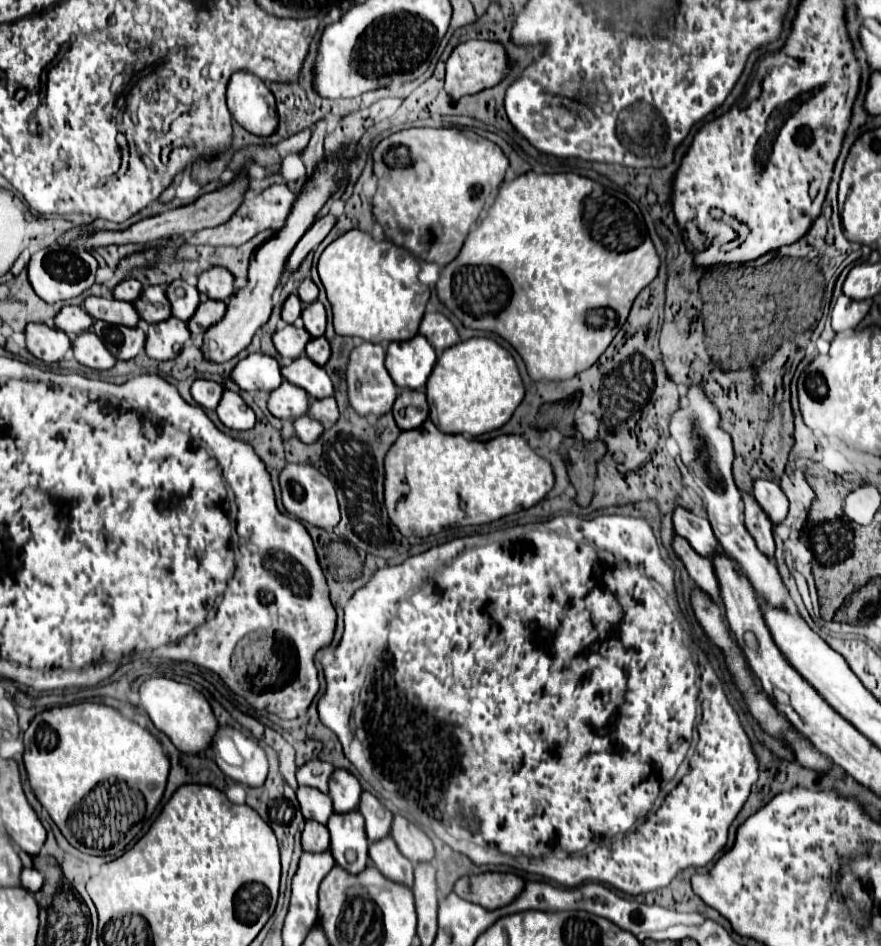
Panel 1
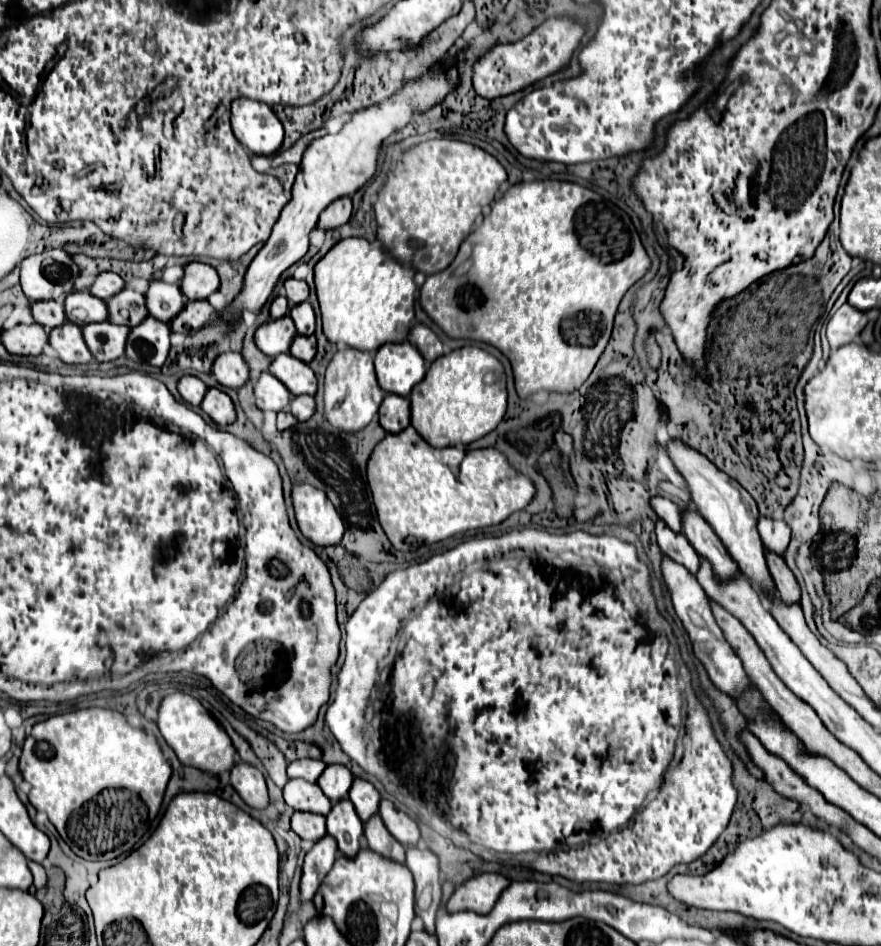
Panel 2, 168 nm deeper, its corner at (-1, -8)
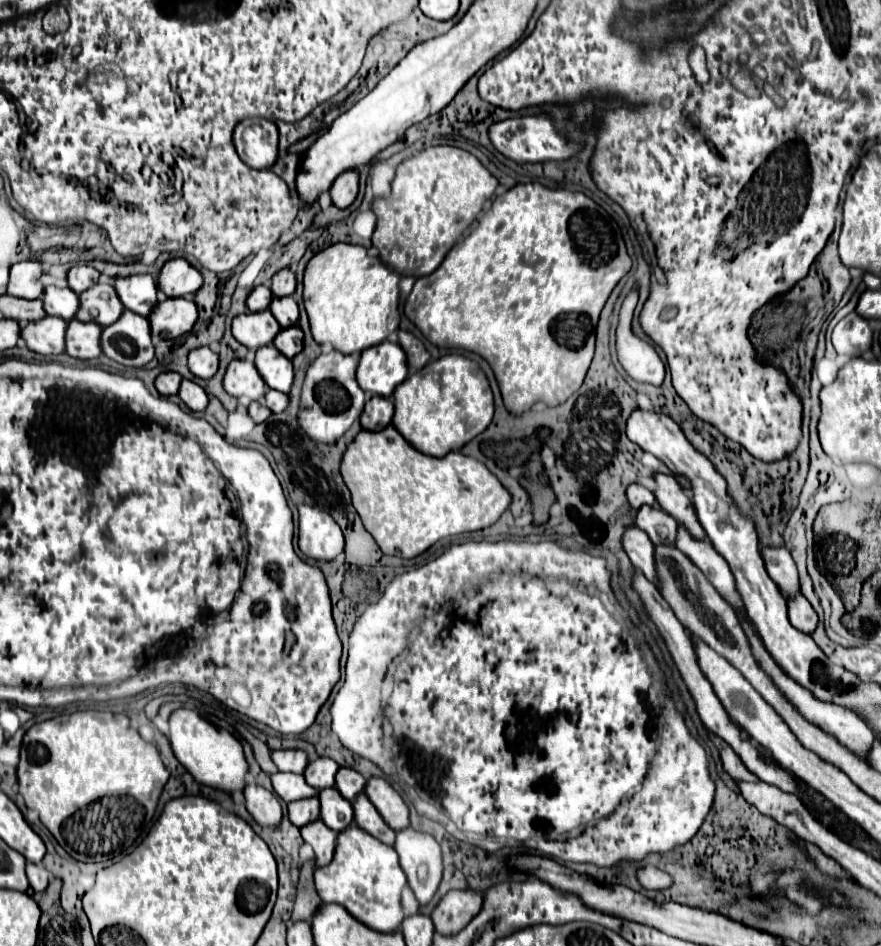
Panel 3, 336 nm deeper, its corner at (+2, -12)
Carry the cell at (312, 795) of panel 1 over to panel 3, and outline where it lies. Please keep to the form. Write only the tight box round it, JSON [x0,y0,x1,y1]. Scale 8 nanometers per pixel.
[272,773,318,801]

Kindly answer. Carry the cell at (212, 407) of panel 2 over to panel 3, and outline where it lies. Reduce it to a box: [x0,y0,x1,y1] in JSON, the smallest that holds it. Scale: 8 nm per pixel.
[178,379,208,411]

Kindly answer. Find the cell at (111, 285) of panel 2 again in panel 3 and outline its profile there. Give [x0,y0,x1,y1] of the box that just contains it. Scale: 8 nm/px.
[68,265,100,291]

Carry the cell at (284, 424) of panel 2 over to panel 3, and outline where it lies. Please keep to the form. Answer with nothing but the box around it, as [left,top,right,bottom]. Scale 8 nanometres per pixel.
[248,401,272,423]

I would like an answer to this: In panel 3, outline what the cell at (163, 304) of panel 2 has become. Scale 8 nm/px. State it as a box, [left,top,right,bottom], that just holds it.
[114,275,158,317]

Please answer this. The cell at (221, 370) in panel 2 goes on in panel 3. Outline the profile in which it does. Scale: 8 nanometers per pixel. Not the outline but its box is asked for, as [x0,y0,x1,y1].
[188,347,218,379]

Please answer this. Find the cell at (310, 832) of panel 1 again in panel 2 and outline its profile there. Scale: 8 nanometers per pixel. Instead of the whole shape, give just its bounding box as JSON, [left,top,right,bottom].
[291,811,327,843]

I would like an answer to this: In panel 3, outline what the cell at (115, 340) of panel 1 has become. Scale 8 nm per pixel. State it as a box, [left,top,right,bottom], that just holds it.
[66,321,100,359]

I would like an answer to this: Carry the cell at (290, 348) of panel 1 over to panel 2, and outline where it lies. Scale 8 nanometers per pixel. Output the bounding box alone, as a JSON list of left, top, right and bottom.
[255,317,297,357]

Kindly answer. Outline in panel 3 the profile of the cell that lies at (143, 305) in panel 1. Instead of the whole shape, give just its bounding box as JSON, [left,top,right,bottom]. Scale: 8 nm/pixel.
[76,273,124,327]

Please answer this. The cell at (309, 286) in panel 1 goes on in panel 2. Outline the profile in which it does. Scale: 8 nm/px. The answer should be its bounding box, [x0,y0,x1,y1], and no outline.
[285,279,309,305]

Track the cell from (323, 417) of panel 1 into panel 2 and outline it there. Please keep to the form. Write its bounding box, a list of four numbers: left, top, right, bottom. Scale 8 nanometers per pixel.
[291,395,315,419]

